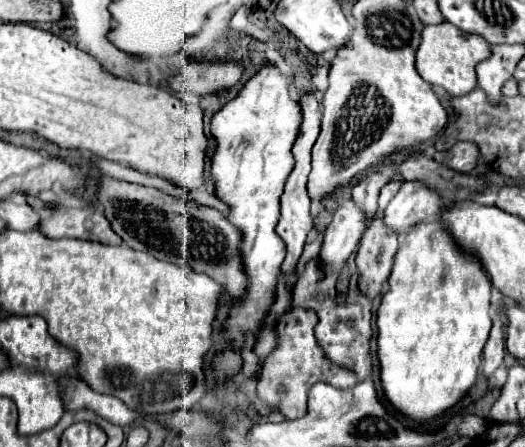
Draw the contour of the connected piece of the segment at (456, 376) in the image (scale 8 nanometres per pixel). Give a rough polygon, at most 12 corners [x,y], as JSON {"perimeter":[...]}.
{"perimeter":[[441,221],[407,231],[377,309],[385,399],[469,395],[491,283]]}

